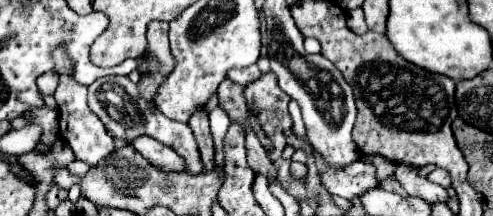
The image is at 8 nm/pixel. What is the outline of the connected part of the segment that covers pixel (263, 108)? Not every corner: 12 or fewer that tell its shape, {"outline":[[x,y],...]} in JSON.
{"outline":[[264,74],[244,88],[248,108],[270,138],[278,160],[290,130],[290,98],[276,76]]}

